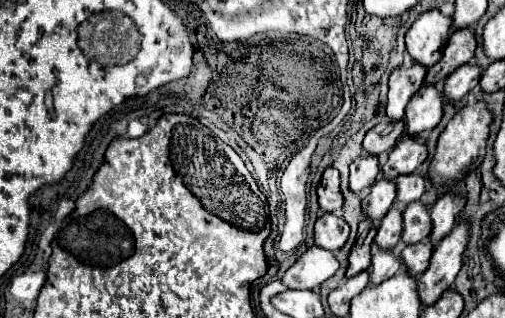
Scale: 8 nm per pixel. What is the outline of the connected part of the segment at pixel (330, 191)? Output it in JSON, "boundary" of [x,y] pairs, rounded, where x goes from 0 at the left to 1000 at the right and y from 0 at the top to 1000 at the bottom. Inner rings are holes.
{"boundary":[[[648,528],[636,579],[628,591],[632,610],[632,648],[640,667],[663,667],[679,648],[679,610],[671,591],[671,541],[663,528]]]}

